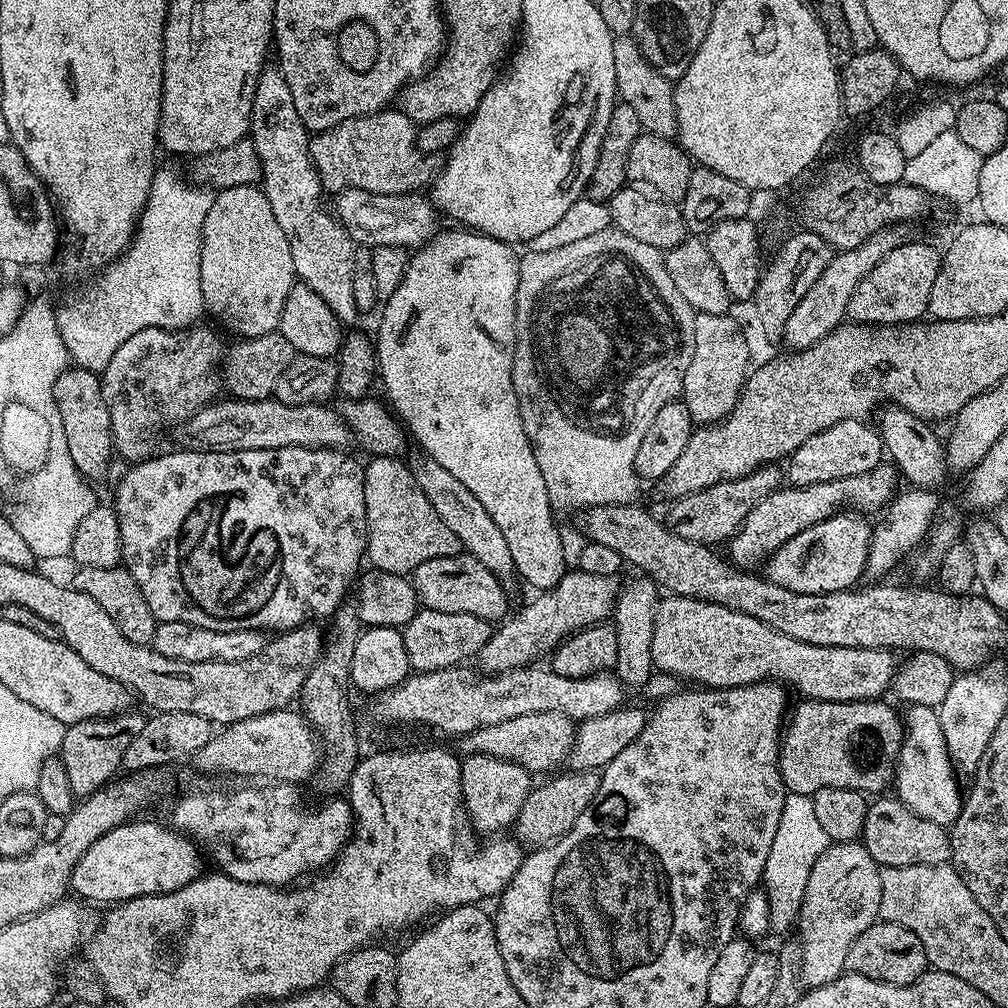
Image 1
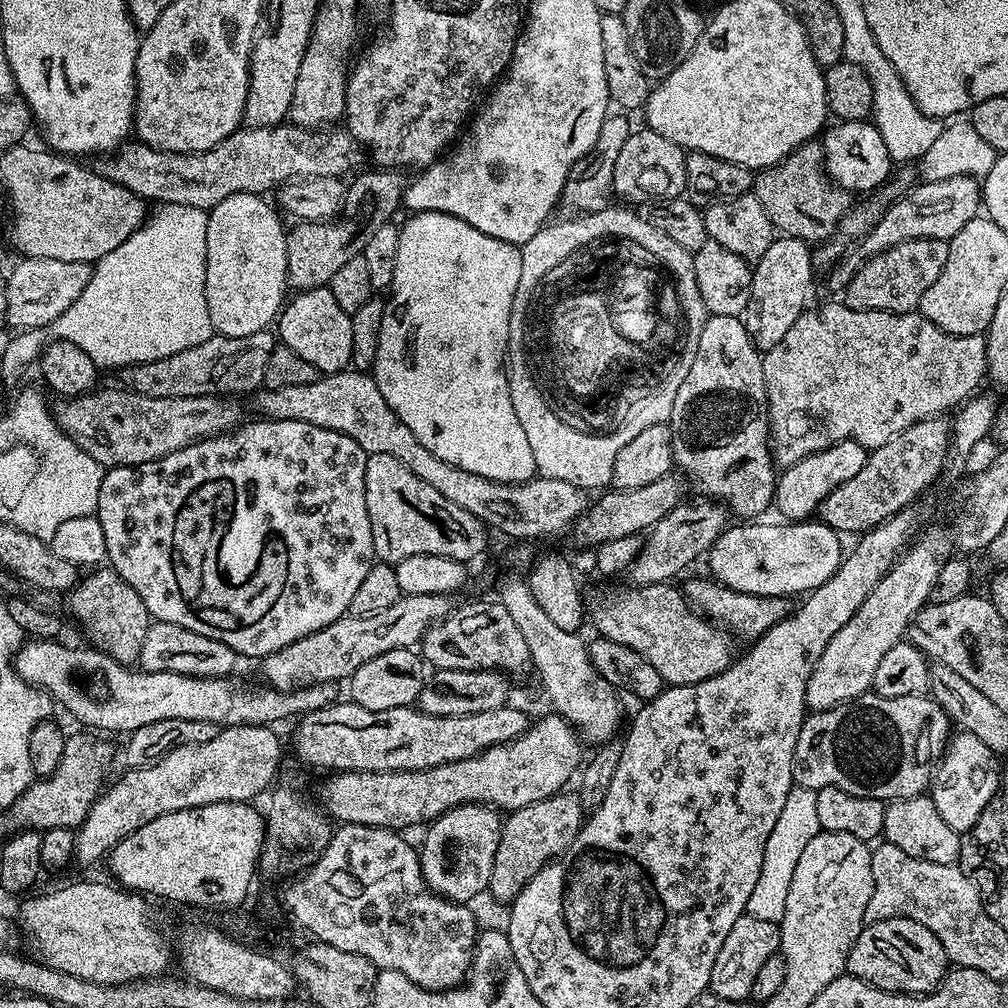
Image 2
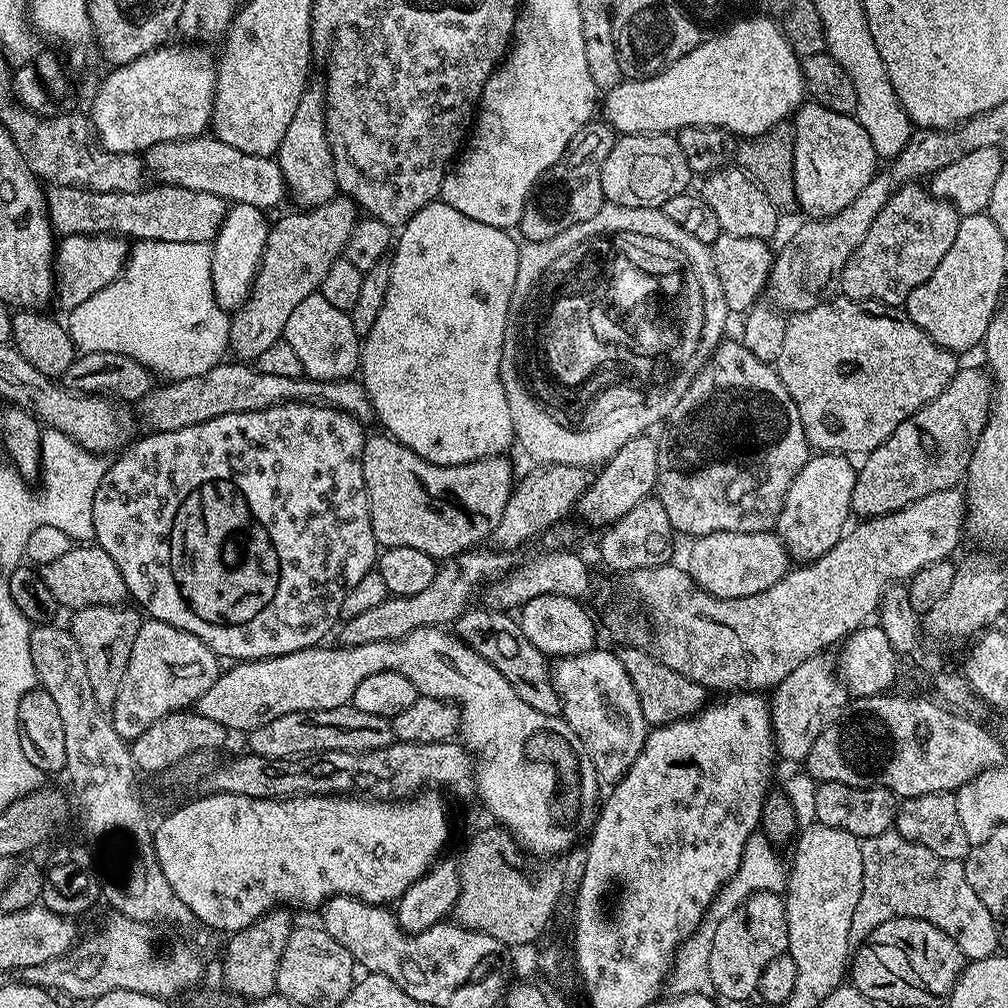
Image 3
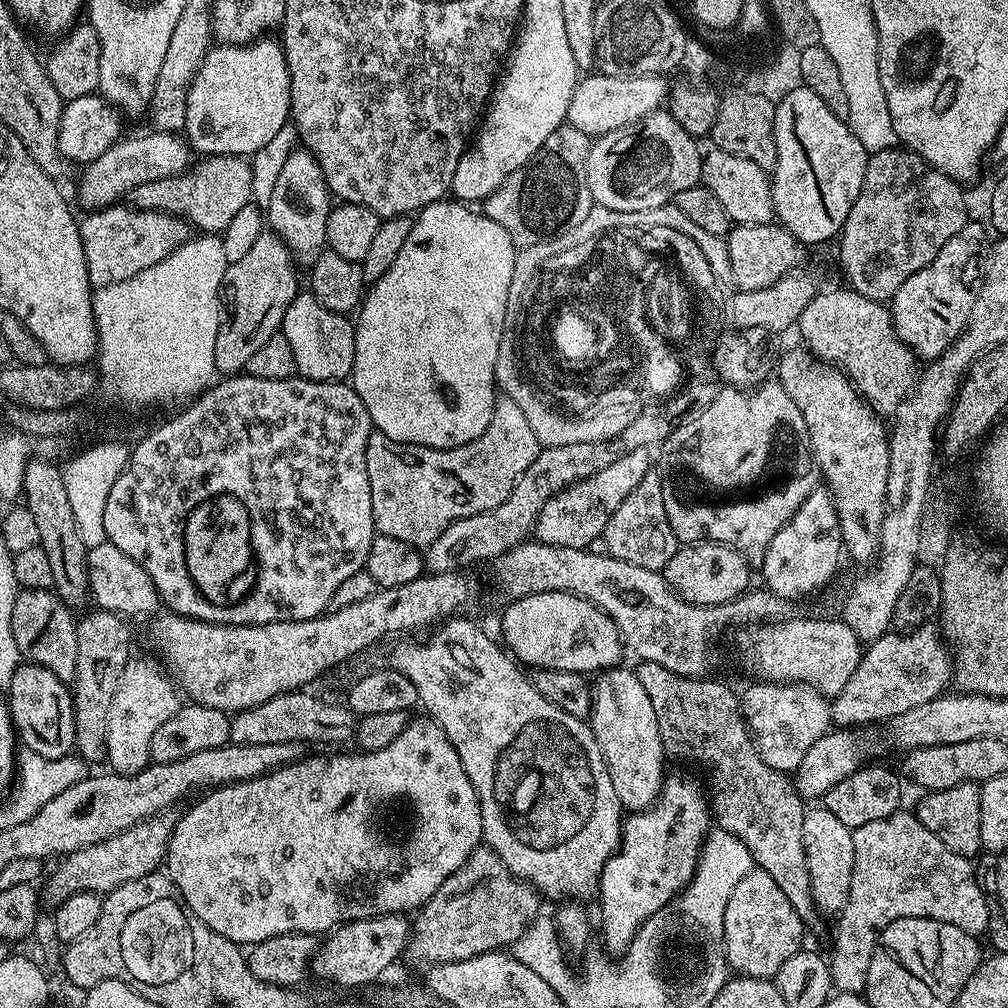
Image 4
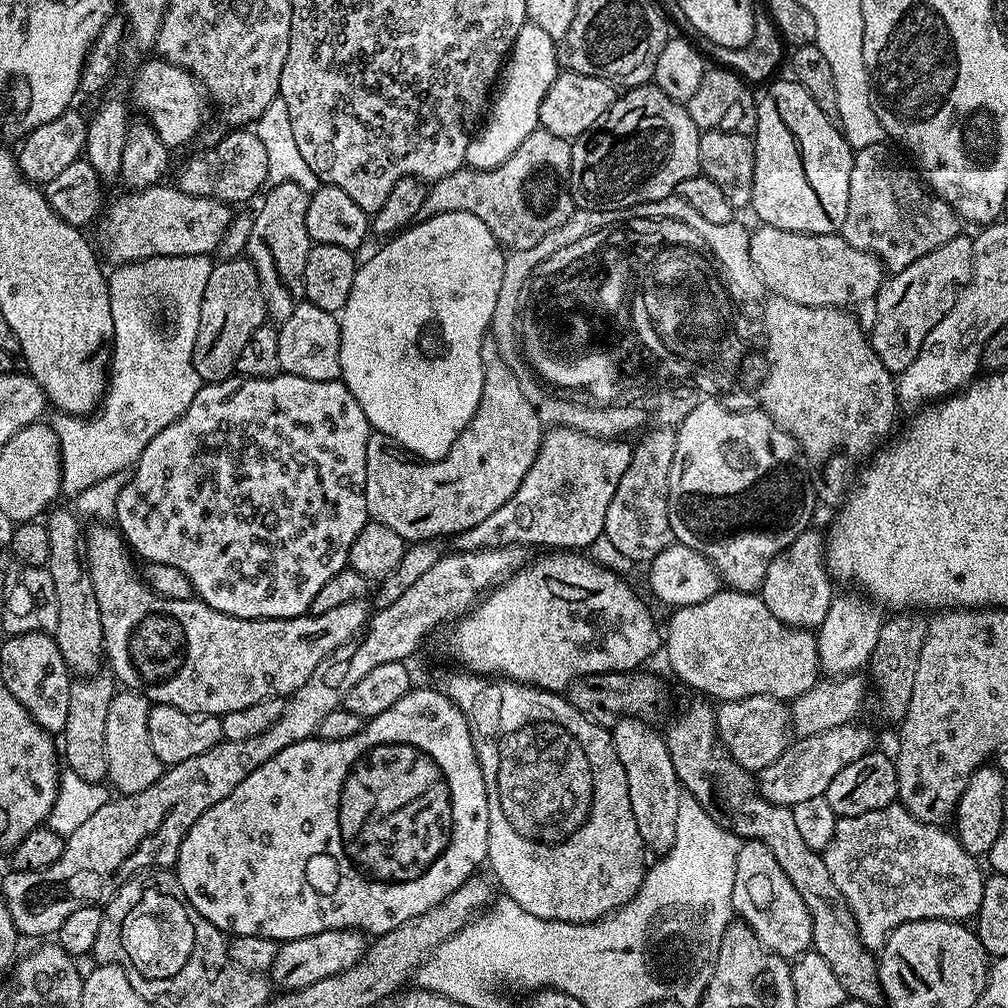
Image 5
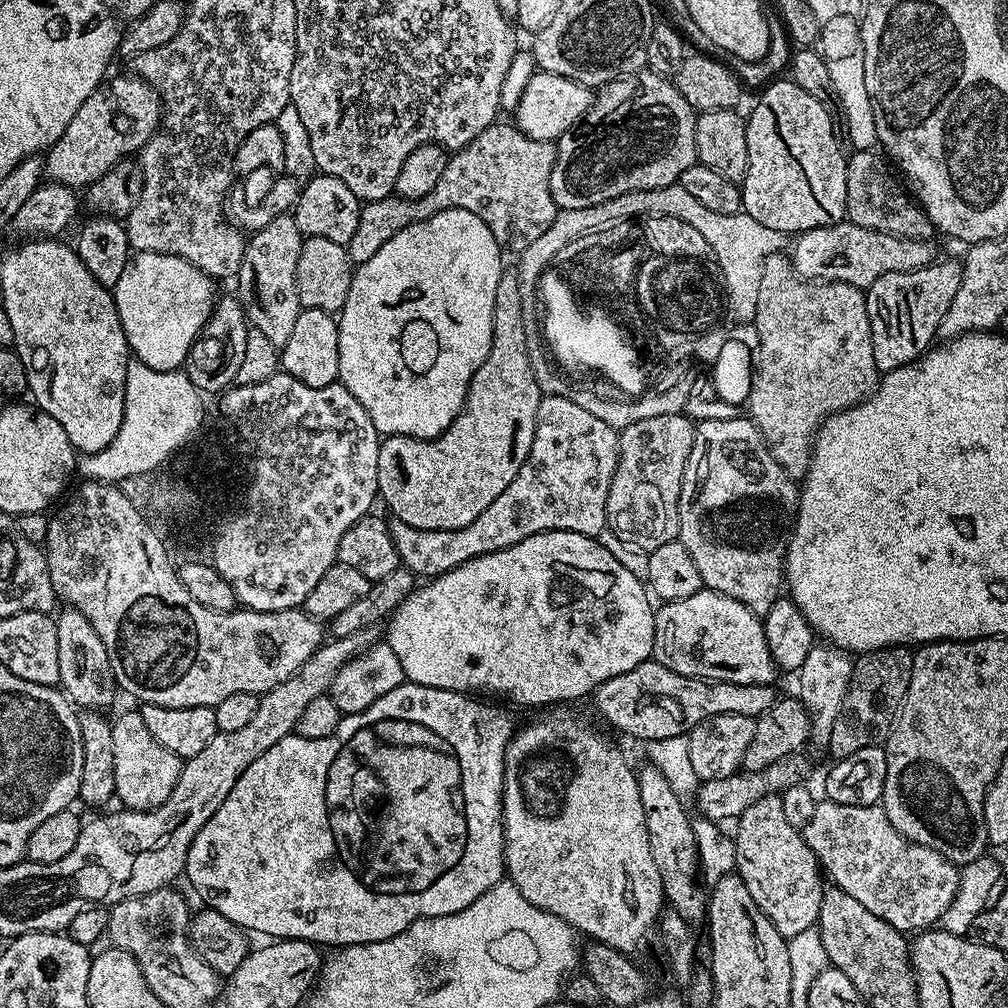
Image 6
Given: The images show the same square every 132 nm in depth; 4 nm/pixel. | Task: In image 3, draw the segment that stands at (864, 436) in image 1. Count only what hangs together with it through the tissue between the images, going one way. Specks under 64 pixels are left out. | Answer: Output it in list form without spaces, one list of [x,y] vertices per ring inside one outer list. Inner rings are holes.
[[[835,452],[813,455],[806,462],[806,466],[802,466],[802,470],[798,470],[798,474],[790,482],[790,490],[786,490],[786,498],[775,531],[783,540],[784,548],[793,561],[811,562],[817,560],[822,554],[834,550],[836,543],[846,535],[846,529],[849,527],[848,516],[853,515],[852,495],[858,471],[857,465],[855,463],[852,465],[848,460],[851,459],[847,455]]]

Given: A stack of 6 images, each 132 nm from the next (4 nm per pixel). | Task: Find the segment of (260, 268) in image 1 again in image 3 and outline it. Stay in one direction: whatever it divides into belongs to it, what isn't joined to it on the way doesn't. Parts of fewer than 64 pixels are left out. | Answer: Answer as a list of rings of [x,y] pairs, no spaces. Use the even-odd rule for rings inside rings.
[[[250,203],[231,205],[212,243],[211,278],[215,298],[224,311],[232,312],[240,308],[252,291],[252,283],[265,252],[266,238],[270,231],[265,211]]]

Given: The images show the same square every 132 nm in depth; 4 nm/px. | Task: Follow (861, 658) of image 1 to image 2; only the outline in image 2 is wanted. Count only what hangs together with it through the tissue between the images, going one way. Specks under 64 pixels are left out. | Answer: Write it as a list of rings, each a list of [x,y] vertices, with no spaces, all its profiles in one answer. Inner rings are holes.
[[[668,582],[627,587],[608,592],[593,608],[591,605],[590,620],[592,616],[592,624],[603,639],[622,642],[622,646],[642,654],[668,686],[697,684],[732,665],[733,637],[701,616],[679,587]]]

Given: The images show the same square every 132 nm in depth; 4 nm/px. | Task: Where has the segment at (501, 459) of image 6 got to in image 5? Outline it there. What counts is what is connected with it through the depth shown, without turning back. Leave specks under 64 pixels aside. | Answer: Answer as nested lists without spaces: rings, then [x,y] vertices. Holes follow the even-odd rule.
[[[486,338],[482,342],[482,362],[484,363],[484,385],[482,398],[478,402],[478,410],[474,418],[458,434],[454,446],[440,460],[421,460],[405,452],[399,444],[386,438],[381,432],[372,432],[366,442],[366,510],[369,520],[377,520],[382,526],[390,526],[394,534],[398,534],[406,542],[419,542],[441,538],[455,537],[457,532],[465,532],[482,518],[490,518],[498,506],[502,506],[518,490],[522,478],[526,478],[526,470],[534,462],[540,449],[542,439],[542,422],[530,406],[522,386],[518,386],[518,378],[514,378],[514,370],[506,366],[500,357],[495,339]]]

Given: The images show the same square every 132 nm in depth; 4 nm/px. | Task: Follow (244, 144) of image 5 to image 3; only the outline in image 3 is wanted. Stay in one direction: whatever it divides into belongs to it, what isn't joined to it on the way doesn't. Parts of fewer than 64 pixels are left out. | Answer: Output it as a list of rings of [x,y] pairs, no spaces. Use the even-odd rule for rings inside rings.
[[[156,184],[157,188],[145,186],[138,192],[95,192],[78,186],[49,187],[48,221],[61,237],[65,236],[106,236],[127,238],[132,242],[157,240],[158,242],[198,242],[211,245],[219,234],[219,228],[227,216],[230,204],[218,194],[206,194],[202,190],[182,188],[179,184]]]

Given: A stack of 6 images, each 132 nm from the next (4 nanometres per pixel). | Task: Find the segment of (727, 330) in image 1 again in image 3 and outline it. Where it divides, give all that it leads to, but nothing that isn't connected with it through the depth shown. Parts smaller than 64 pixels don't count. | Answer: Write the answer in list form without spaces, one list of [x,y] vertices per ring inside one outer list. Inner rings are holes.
[[[725,339],[707,357],[700,371],[687,381],[663,428],[654,492],[677,533],[685,532],[688,538],[695,538],[715,532],[775,529],[786,490],[790,490],[790,482],[798,470],[806,466],[810,449],[802,430],[802,418],[798,418],[798,406],[794,406],[794,398],[790,398],[786,386],[782,386],[782,378],[771,363],[750,354],[739,339]]]

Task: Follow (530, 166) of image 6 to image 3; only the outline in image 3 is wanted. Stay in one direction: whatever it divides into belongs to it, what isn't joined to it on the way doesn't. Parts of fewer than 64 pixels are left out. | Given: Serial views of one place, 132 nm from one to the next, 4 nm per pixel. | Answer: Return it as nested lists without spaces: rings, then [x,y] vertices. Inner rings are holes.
[[[607,122],[593,123],[580,133],[575,143],[565,152],[563,161],[543,177],[538,191],[531,197],[518,225],[519,235],[521,237],[524,235],[525,241],[549,240],[566,230],[570,230],[570,226],[574,226],[578,222],[586,222],[586,218],[594,218],[594,214],[598,214],[600,207],[606,203],[602,190],[602,162],[606,162],[606,154],[610,154],[610,150],[616,144],[617,139],[616,129]]]

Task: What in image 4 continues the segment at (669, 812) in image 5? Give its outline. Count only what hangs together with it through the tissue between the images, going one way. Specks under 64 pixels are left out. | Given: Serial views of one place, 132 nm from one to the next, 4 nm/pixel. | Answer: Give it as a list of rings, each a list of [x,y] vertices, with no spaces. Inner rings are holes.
[[[624,667],[609,668],[595,677],[592,684],[590,723],[594,738],[602,750],[602,758],[610,770],[610,782],[614,782],[614,794],[618,794],[620,807],[625,813],[635,814],[645,812],[658,798],[666,775],[664,769],[666,753],[662,746],[662,738],[658,734],[658,718],[654,718],[654,706],[650,702],[650,694],[646,694],[646,686],[638,682],[635,671],[631,667]]]

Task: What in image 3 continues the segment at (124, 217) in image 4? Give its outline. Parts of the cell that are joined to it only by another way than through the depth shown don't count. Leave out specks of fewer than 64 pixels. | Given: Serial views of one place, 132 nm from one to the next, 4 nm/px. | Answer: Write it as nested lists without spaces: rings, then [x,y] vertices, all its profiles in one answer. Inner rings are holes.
[[[111,234],[106,236],[65,236],[56,245],[56,254],[54,257],[54,275],[56,277],[56,286],[54,289],[55,303],[60,303],[64,310],[77,308],[86,298],[94,298],[98,290],[110,286],[124,271],[125,264],[128,263],[128,253],[130,244],[127,239]]]

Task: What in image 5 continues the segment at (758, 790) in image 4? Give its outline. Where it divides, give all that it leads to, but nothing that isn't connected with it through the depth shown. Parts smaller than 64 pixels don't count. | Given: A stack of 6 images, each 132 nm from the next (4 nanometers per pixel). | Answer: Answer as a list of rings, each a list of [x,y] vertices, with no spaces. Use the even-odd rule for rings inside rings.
[[[696,699],[700,700],[690,701],[673,718],[672,725],[666,731],[674,774],[678,774],[687,795],[698,798],[698,802],[702,802],[706,809],[713,807],[712,788],[716,788],[716,800],[728,815],[728,829],[740,837],[741,841],[757,840],[764,843],[802,896],[810,918],[813,919],[811,947],[819,956],[826,958],[826,962],[830,962],[830,970],[838,974],[838,982],[842,982],[845,993],[851,999],[860,1000],[869,1006],[881,1003],[877,957],[860,940],[854,914],[848,908],[846,898],[842,898],[842,890],[834,886],[834,878],[830,878],[830,870],[823,855],[806,846],[798,825],[794,823],[791,808],[778,806],[760,796],[753,773],[734,762],[716,735],[716,708],[707,699]]]

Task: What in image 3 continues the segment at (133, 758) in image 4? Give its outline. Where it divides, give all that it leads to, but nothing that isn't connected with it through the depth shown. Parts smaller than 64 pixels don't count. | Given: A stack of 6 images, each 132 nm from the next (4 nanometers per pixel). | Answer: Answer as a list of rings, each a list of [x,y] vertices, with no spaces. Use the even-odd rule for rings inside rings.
[[[145,619],[138,630],[138,638],[134,638],[134,650],[130,650],[130,662],[126,662],[126,674],[122,677],[122,687],[118,689],[118,698],[110,705],[114,730],[118,730],[125,742],[131,742],[148,727],[154,726],[158,718],[166,718],[166,714],[171,712],[191,709],[196,700],[202,698],[210,686],[214,686],[222,671],[220,664],[221,657],[212,652],[202,638],[161,620]]]

